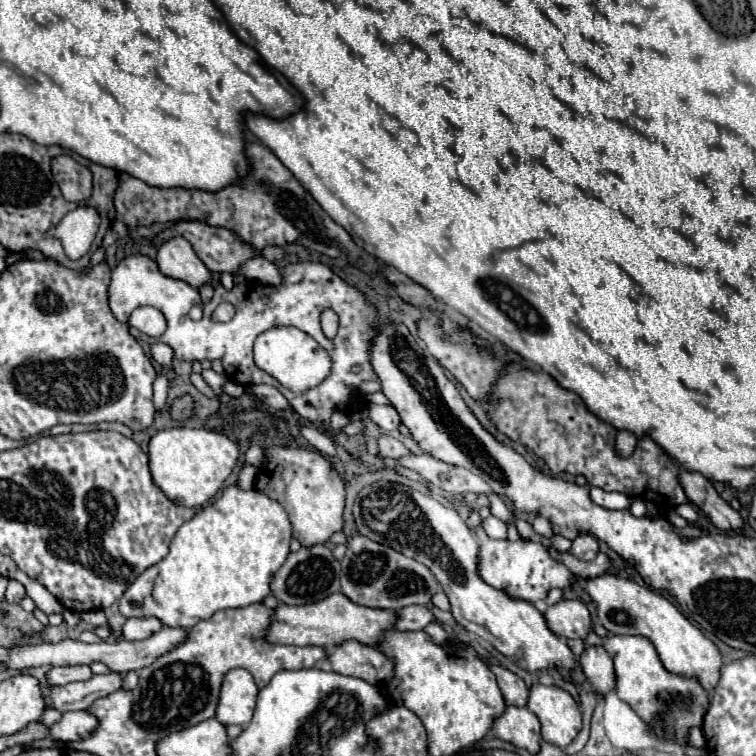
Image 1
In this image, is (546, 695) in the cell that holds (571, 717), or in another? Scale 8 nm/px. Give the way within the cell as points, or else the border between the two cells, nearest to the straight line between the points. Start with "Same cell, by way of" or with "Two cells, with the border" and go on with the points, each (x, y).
Same cell, by way of (556, 715)

